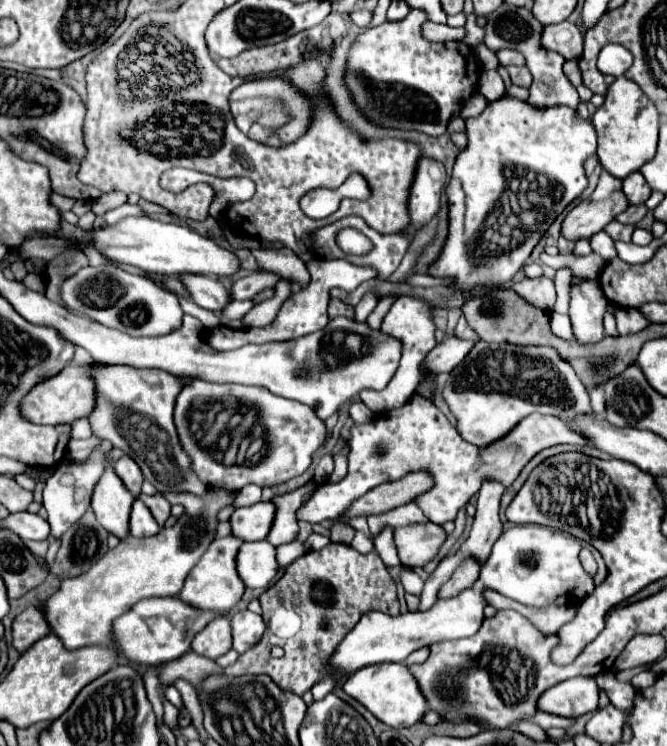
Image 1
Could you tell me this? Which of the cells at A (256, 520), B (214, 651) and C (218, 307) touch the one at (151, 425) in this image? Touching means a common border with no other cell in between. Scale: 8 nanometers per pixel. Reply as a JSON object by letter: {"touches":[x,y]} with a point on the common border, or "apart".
{"A":"apart","B":"apart","C":"apart"}

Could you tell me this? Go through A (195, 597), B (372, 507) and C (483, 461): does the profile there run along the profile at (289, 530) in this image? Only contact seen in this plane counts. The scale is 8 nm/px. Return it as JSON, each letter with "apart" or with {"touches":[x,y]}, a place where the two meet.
{"A":"apart","B":"apart","C":{"touches":[296,510]}}

